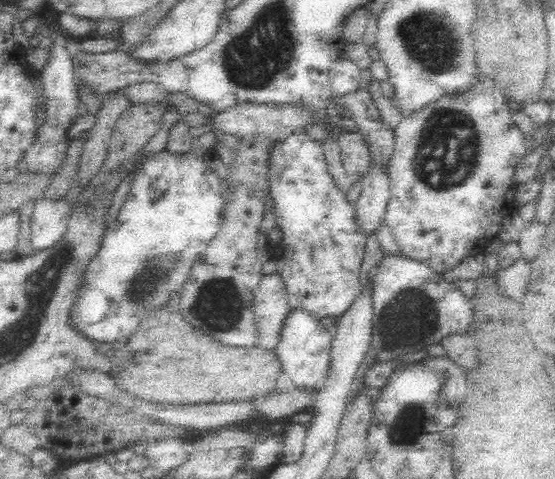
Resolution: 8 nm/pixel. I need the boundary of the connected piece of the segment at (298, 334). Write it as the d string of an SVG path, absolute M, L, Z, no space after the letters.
M293 309L287 316L280 342L274 351L282 370L289 375L296 388L309 392L321 388L330 370L332 341L333 334L308 313Z

